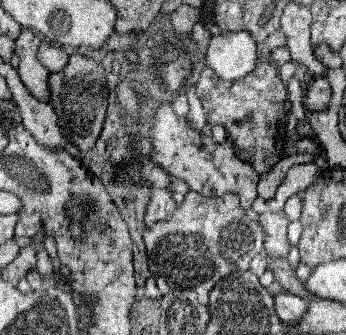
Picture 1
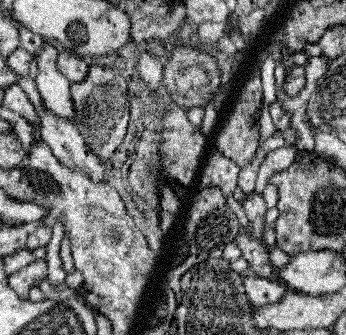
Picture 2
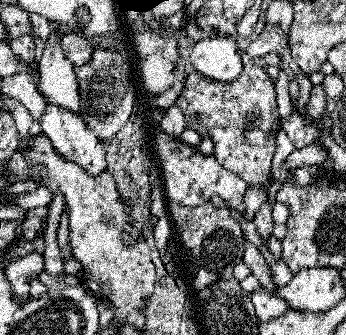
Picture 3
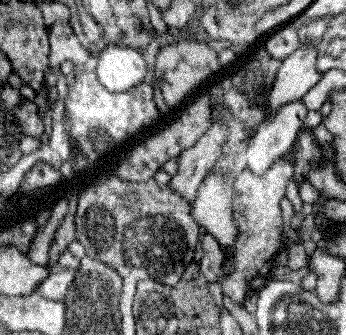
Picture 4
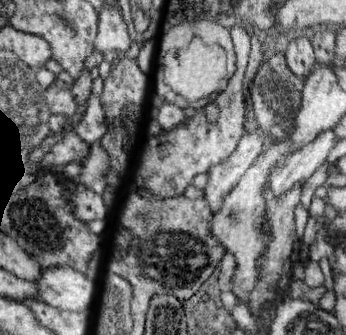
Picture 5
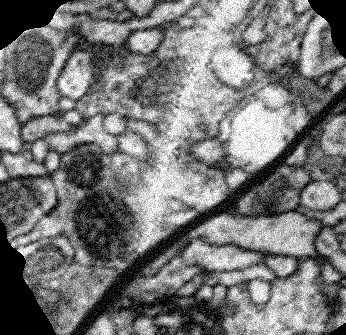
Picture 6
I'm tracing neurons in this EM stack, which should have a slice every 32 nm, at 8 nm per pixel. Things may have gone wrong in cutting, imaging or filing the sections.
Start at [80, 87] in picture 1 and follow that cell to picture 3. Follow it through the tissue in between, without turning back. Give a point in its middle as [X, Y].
[106, 83]

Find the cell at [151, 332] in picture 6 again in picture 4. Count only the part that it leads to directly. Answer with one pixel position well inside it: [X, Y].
[297, 261]

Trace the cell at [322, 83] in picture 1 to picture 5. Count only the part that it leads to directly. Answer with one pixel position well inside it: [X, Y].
[59, 101]

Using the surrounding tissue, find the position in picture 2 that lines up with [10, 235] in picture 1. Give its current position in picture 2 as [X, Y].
[24, 243]

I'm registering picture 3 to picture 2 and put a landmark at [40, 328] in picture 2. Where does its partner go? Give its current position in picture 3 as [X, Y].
[39, 319]

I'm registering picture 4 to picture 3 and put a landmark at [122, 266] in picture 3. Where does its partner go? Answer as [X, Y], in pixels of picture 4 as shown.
[233, 259]

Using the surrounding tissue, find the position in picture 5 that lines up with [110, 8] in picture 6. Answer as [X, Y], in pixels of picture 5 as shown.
[48, 132]

